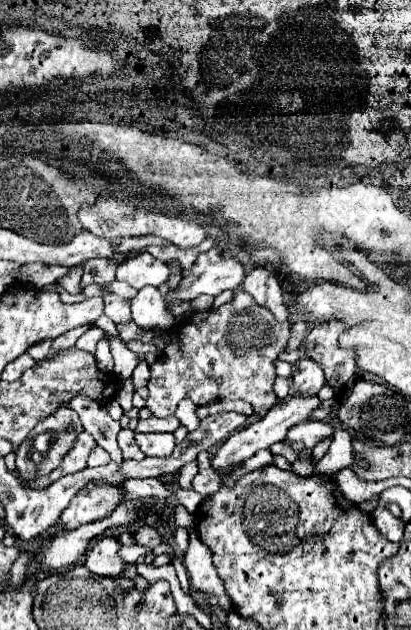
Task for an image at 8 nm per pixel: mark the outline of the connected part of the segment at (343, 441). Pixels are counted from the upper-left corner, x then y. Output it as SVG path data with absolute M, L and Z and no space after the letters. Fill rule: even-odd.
M338 428L338 430L334 432L334 440L332 440L326 456L316 464L314 474L330 476L330 474L334 474L334 472L340 472L340 470L352 468L352 466L368 468L370 464L368 464L366 460L356 458L354 448L352 448L352 438L350 438L348 430L340 430L340 428Z

